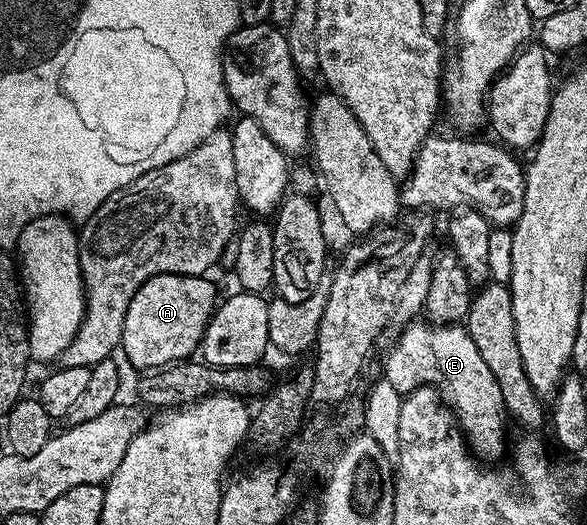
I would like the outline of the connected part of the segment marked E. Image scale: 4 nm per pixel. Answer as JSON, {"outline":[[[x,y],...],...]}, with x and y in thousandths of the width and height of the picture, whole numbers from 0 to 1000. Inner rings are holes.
{"outline":[[[698,611],[687,621],[692,625],[666,657],[649,712],[687,756],[712,737],[739,739],[751,752],[753,766],[773,785],[802,861],[816,869],[838,865],[855,844],[865,785],[852,733],[845,733],[845,718],[838,718],[825,680],[818,680],[811,650],[804,650],[787,619],[739,621],[727,611],[712,613]]]}

